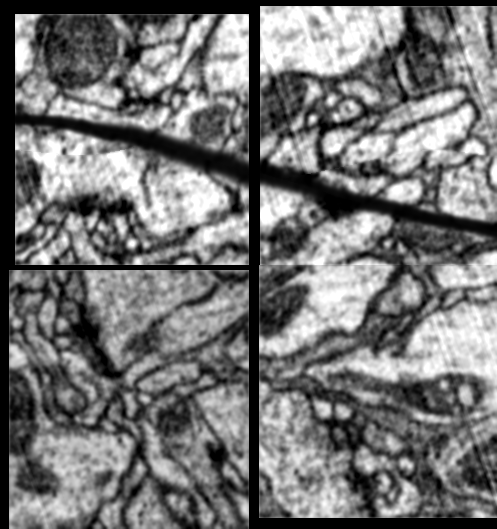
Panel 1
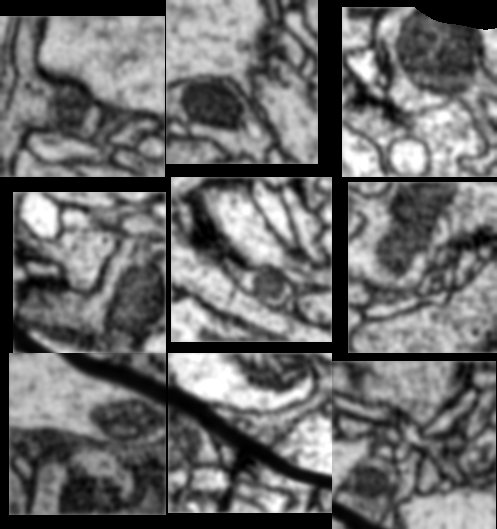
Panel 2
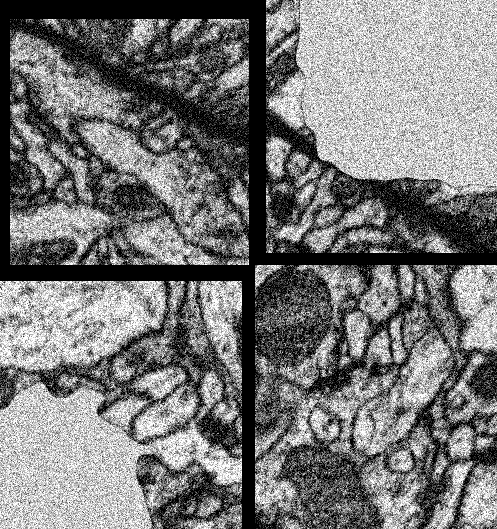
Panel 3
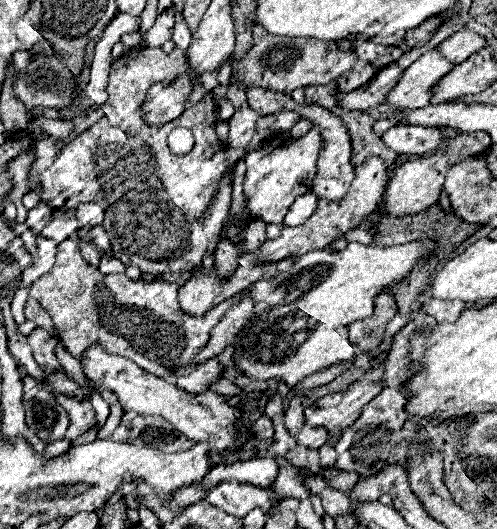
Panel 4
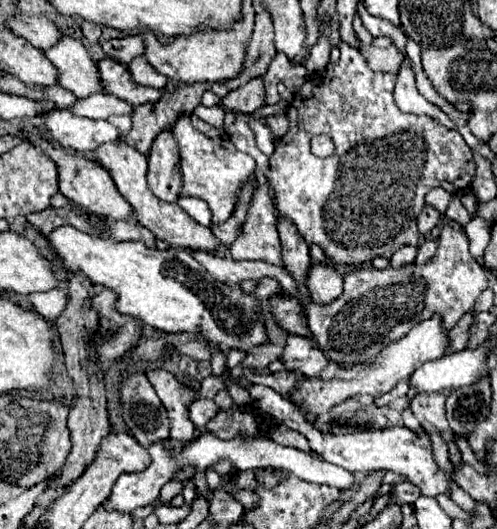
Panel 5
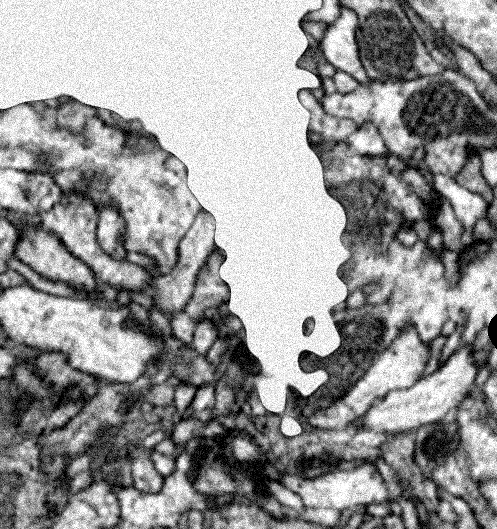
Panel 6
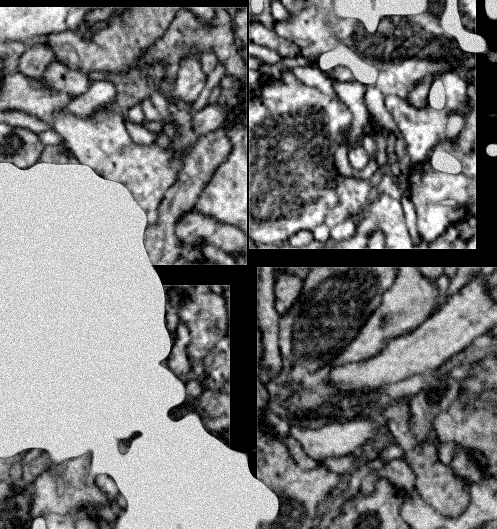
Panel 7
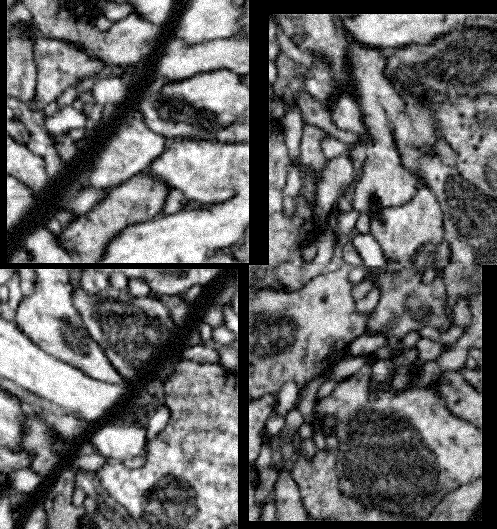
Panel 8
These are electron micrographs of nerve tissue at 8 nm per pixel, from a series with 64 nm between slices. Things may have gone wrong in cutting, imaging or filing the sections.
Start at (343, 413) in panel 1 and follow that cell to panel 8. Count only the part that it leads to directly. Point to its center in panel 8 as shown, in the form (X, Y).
(331, 147)

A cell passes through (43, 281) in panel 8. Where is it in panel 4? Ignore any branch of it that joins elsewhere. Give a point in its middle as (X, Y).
(202, 418)

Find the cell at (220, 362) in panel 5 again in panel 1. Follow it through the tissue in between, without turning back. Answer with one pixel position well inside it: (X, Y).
(323, 407)

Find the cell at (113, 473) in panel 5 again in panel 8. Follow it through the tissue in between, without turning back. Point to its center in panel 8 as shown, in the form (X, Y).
(384, 183)

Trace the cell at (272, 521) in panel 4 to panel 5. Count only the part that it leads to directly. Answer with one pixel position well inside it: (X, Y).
(222, 511)

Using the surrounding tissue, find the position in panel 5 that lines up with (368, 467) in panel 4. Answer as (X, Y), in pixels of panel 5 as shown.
(142, 441)

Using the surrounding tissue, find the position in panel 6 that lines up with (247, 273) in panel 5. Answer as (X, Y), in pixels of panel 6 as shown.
(204, 320)

